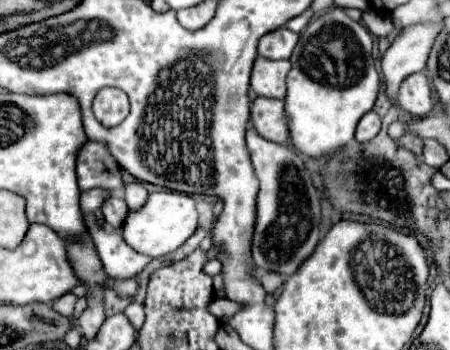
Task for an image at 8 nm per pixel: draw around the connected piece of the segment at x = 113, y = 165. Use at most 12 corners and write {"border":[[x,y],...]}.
{"border":[[106,144],[78,152],[80,190],[124,190],[122,168]]}

